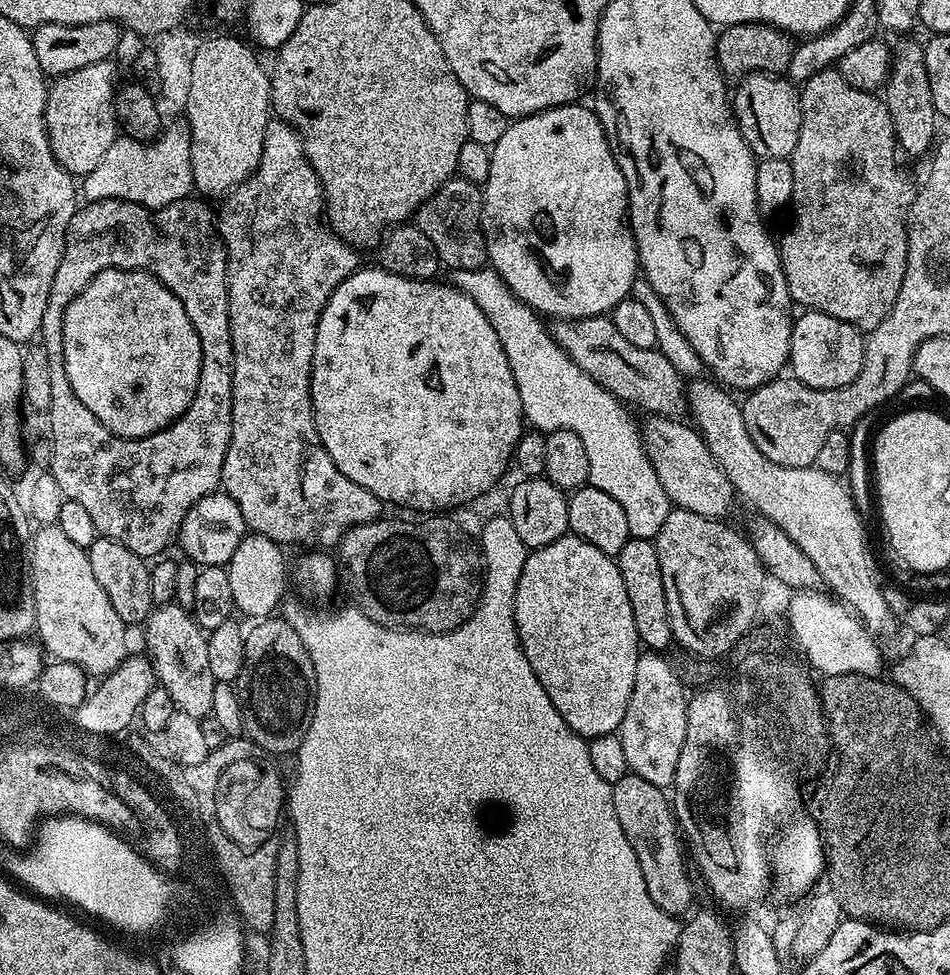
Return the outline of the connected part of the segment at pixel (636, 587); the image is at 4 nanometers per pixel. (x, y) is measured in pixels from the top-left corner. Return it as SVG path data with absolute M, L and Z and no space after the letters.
M630 538L622 546L622 550L614 558L618 570L622 574L622 583L626 586L626 598L630 598L630 610L634 614L634 626L638 630L638 638L645 649L663 653L664 648L673 647L672 619L666 606L666 590L662 586L662 570L658 566L658 550L652 540Z

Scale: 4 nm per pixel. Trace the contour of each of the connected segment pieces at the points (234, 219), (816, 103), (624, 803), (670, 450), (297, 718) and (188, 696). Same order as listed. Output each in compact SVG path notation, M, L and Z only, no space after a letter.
M279 118L269 119L266 130L264 131L264 145L262 146L262 158L258 162L255 172L247 179L243 180L237 188L232 189L223 197L220 212L218 208L218 227L220 229L220 236L224 240L224 248L228 252L228 313L230 314L230 338L232 339L232 349L234 350L234 366L232 367L232 429L230 430L230 446L226 450L226 458L222 462L222 474L220 475L220 482L223 491L228 494L230 498L238 504L239 510L242 512L242 517L245 518L247 527L251 529L257 536L265 536L270 538L274 543L281 546L287 544L312 544L308 546L319 546L324 550L332 550L339 545L343 536L347 534L354 526L362 526L371 520L377 520L378 502L380 501L374 494L370 494L370 490L366 490L362 486L358 486L358 482L350 482L350 478L346 478L346 474L342 474L342 470L338 470L338 466L334 466L334 462L330 458L330 454L326 450L326 446L322 446L322 438L316 429L316 423L312 417L312 359L314 358L314 342L316 341L316 327L320 321L322 310L326 306L326 302L330 298L330 294L334 294L334 290L353 272L361 267L362 261L359 260L357 249L345 244L342 238L338 238L336 233L332 231L327 219L326 209L324 207L324 187L320 184L318 174L312 169L306 154L304 153L304 144L300 141L300 135L296 133L296 129L290 124L285 124Z
M829 70L820 72L817 76L812 76L808 80L803 81L802 87L799 89L800 93L800 133L798 134L798 146L794 146L792 155L790 157L792 162L792 169L794 170L794 190L792 191L792 202L790 205L790 212L796 215L796 221L792 224L792 232L788 232L784 237L779 237L778 247L780 249L780 265L786 274L786 286L788 287L788 295L792 297L793 301L804 310L811 310L814 312L825 312L834 318L838 318L847 324L853 324L860 329L861 333L867 334L873 332L876 327L882 322L882 318L886 318L888 311L894 306L894 302L898 298L898 290L902 290L902 278L906 274L906 258L908 257L908 210L912 207L912 203L916 200L916 193L918 191L917 185L912 185L912 180L908 176L900 176L900 164L896 161L898 157L898 145L896 143L896 131L892 125L892 119L888 113L888 105L884 103L883 99L877 98L873 93L866 92L862 89L855 89L845 82L839 71Z
M631 774L618 778L618 782L612 785L612 793L614 811L618 813L618 822L622 822L630 846L634 846L634 854L638 854L638 866L642 866L642 878L646 878L650 898L666 914L683 917L683 912L692 904L692 876L688 873L686 844L680 825L676 823L671 799L665 789Z
M671 416L647 417L643 421L642 435L648 457L666 490L669 501L676 508L685 508L699 516L724 518L732 508L734 489L718 462L710 454L704 437L691 423Z
M264 618L251 629L247 629L246 658L242 662L242 674L234 685L240 696L240 704L244 708L244 736L252 740L269 754L275 752L295 753L306 738L312 721L312 710L316 706L316 675L314 662L302 642L302 638L294 630L287 619Z
M171 604L153 607L142 625L146 655L156 671L159 687L170 694L173 705L190 718L201 721L212 714L216 679L210 674L210 654L206 651L208 637L205 629L196 623L189 609Z

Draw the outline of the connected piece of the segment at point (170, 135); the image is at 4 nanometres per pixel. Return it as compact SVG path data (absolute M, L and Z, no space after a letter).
M168 127L153 141L117 135L102 159L82 180L82 194L87 201L124 200L156 211L187 199L195 189L190 166L191 137L185 127Z

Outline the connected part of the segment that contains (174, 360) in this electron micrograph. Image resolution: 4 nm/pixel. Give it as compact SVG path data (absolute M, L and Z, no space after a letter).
M125 268L102 270L88 283L86 290L82 290L82 294L78 294L78 298L74 298L70 306L66 306L66 314L62 322L62 354L66 366L66 378L70 378L70 387L74 389L74 394L78 394L78 402L82 402L82 406L86 406L86 410L90 410L90 414L94 414L94 418L98 418L98 422L106 426L106 430L110 430L116 436L125 436L128 440L140 440L143 436L167 428L177 420L193 401L197 392L198 378L201 376L201 340L182 302L178 301L177 296L149 272L131 272Z

